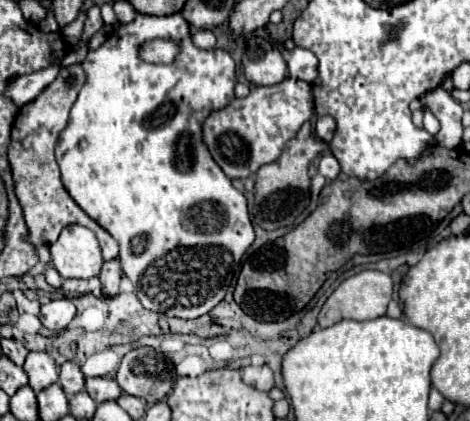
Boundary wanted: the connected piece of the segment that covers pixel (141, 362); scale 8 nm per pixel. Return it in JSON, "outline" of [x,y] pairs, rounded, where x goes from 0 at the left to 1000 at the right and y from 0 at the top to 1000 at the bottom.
{"outline":[[[294,824],[268,838],[247,886],[255,924],[306,948],[315,962],[345,952],[370,919],[374,895],[366,857],[323,824]]]}

